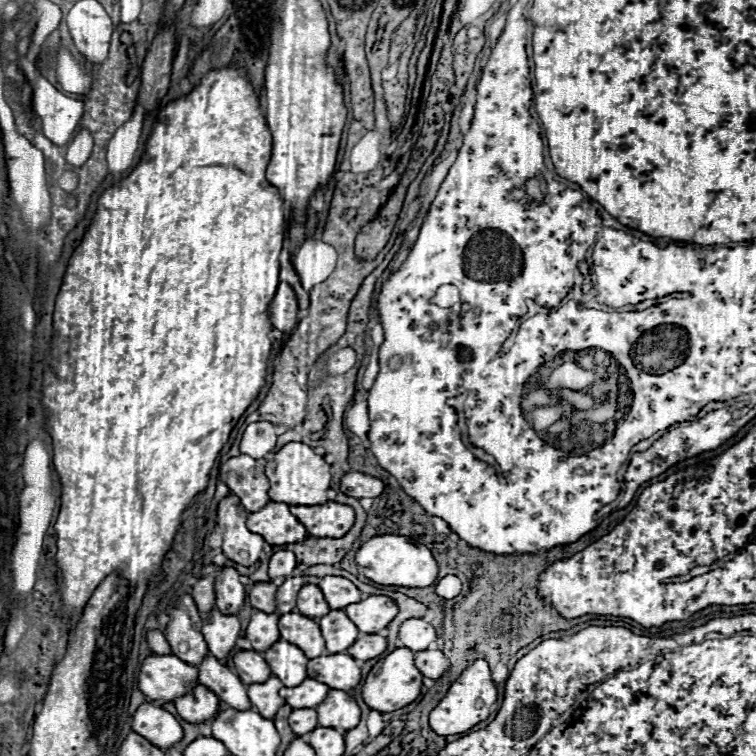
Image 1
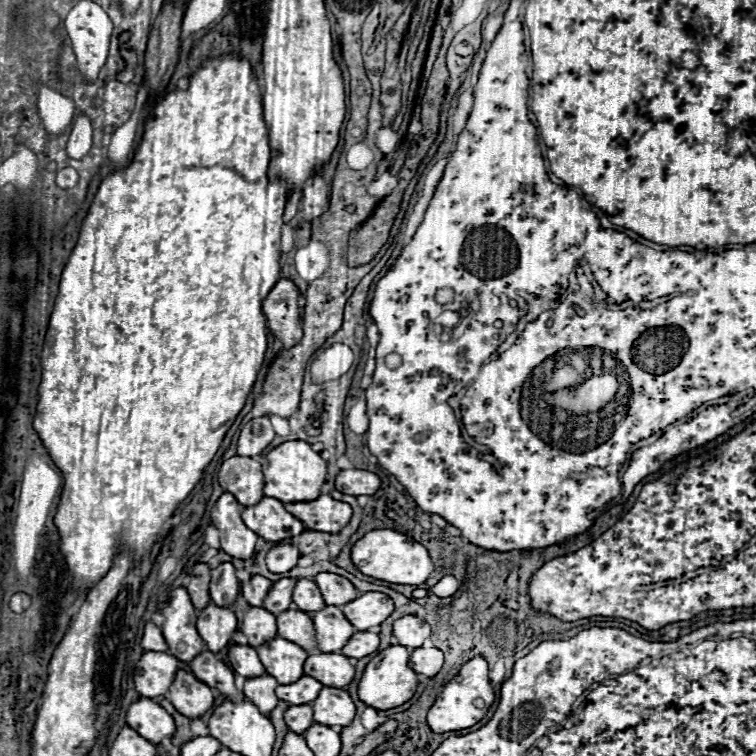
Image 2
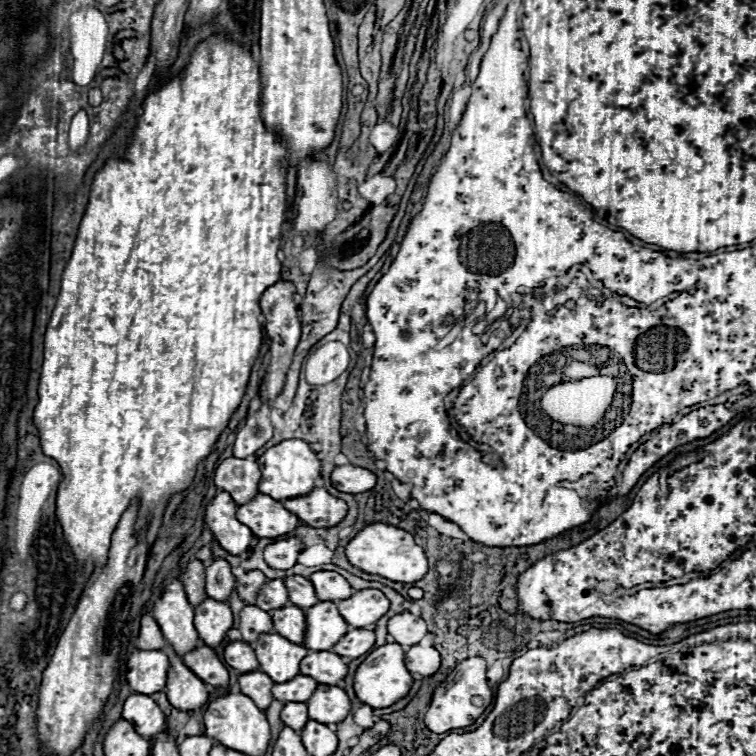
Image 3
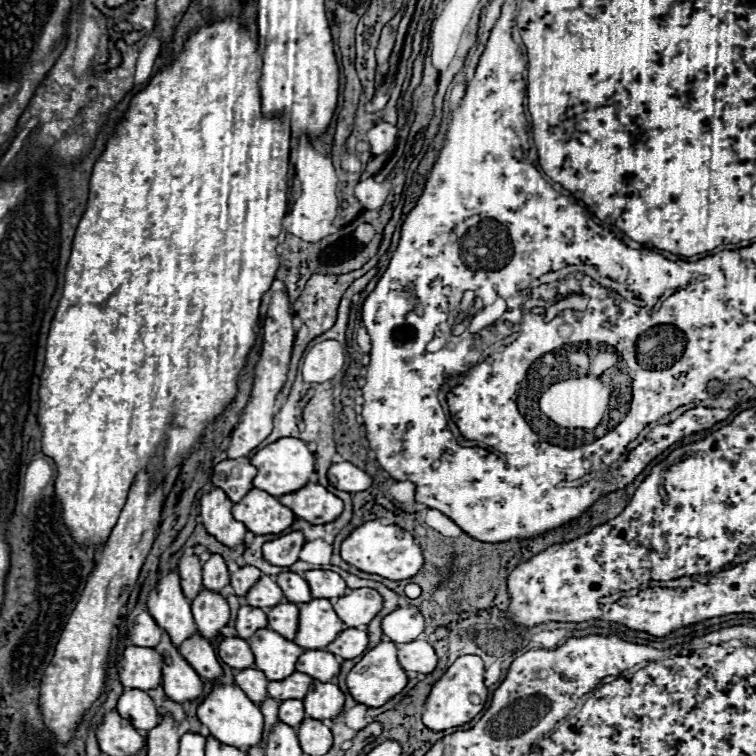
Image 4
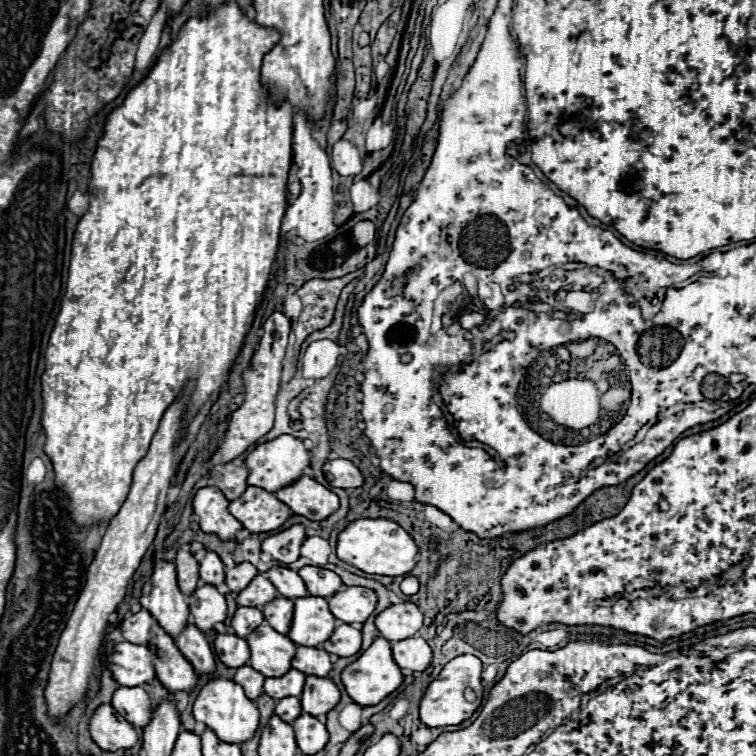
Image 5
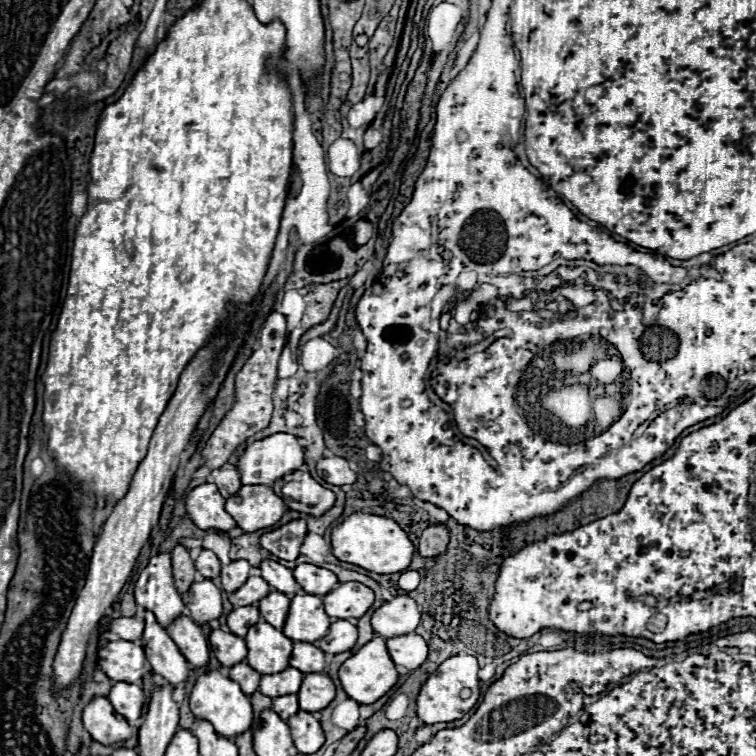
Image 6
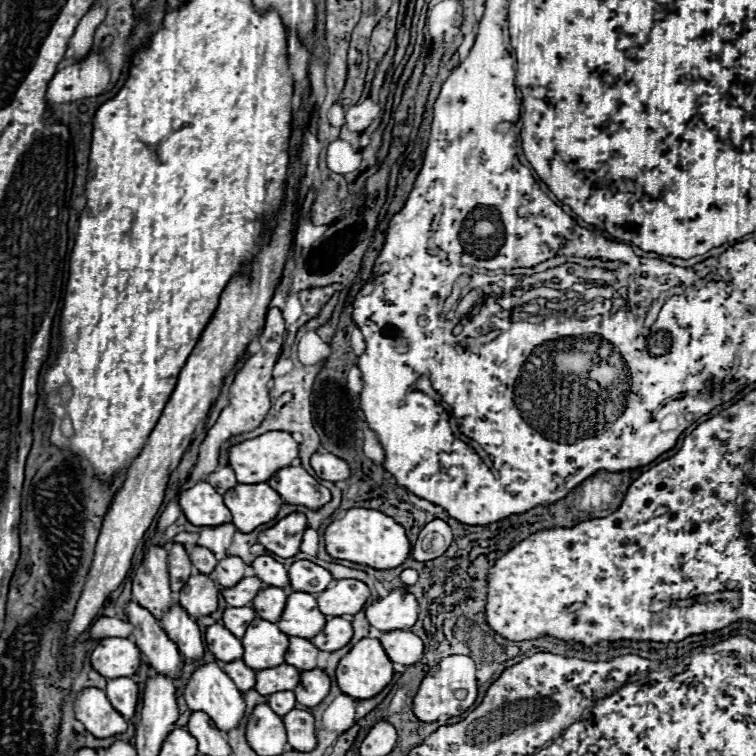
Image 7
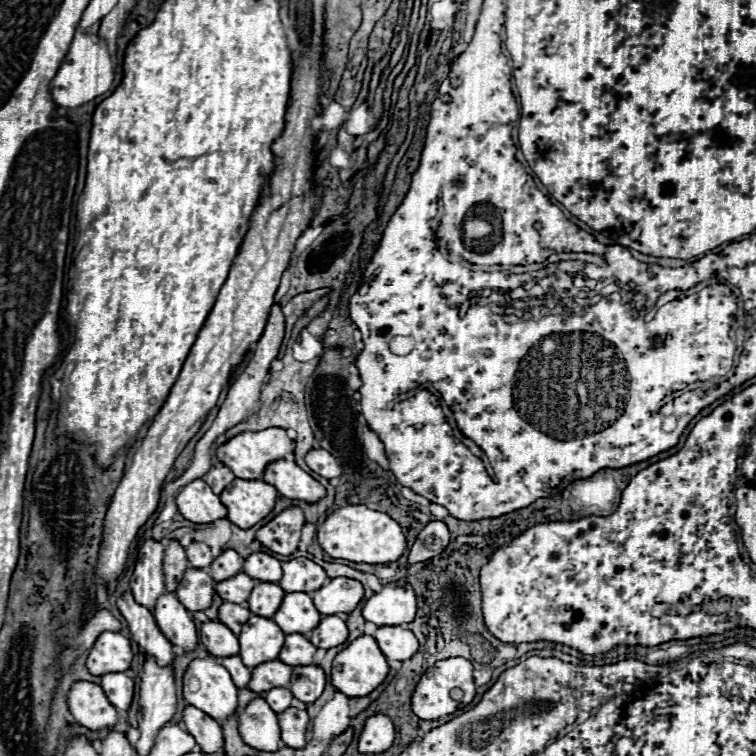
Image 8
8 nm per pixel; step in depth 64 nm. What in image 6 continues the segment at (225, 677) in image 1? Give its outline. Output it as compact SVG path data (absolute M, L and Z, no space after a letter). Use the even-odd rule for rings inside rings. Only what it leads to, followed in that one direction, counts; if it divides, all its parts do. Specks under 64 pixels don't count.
M180 616L174 620L174 624L168 628L168 634L180 648L180 652L186 656L186 660L194 668L206 668L210 662L210 646L206 636L202 634L200 626L190 620L188 616Z

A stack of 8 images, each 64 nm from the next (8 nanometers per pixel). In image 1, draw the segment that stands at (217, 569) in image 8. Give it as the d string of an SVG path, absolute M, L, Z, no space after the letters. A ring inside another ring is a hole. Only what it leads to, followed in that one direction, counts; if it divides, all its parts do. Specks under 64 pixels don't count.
M258 582L248 592L248 600L260 612L278 614L276 612L276 590L278 590L278 586L272 582Z

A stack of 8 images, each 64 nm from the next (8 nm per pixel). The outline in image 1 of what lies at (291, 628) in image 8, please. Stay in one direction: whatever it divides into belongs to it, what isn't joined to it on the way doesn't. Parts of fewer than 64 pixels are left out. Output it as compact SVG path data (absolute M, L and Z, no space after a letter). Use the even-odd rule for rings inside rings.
M330 610L328 616L320 618L320 628L330 654L346 652L360 636L358 628L352 620L348 620L348 616L344 616L342 610Z

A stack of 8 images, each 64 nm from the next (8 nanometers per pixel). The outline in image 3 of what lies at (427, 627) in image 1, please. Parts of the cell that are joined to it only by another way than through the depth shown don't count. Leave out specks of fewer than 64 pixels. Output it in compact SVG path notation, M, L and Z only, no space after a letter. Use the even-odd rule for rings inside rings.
M402 612L388 622L388 634L402 646L418 644L426 636L426 622L410 612Z

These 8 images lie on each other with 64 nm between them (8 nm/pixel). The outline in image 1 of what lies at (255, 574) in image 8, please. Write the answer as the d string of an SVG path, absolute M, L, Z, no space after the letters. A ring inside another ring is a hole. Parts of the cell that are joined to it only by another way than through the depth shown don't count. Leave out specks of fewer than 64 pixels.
M306 584L298 594L298 610L300 610L300 614L304 614L308 618L320 620L322 616L326 616L330 612L330 606L324 600L324 596L316 584Z

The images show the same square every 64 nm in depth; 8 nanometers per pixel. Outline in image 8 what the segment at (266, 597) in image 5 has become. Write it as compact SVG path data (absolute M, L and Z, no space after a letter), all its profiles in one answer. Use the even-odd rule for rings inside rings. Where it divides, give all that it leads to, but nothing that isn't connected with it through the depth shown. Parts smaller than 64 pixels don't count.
M240 572L238 576L226 580L226 582L218 582L216 594L224 600L224 602L232 602L232 604L244 604L252 592L252 588L258 584L256 578L250 578L248 574Z

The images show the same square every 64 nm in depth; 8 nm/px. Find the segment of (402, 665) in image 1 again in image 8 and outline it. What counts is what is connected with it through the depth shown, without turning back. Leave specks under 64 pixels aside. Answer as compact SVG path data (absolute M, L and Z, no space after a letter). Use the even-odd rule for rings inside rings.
M360 636L350 642L332 662L332 684L348 698L360 698L374 692L388 676L390 666L372 636Z

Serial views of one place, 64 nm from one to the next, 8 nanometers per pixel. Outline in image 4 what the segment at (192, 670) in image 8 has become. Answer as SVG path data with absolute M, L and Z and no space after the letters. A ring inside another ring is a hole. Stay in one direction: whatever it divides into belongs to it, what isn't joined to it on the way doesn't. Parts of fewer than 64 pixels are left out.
M216 684L212 694L206 696L198 706L198 720L210 730L216 740L244 752L252 746L260 746L264 738L264 716L260 712L260 706L256 706L238 686Z

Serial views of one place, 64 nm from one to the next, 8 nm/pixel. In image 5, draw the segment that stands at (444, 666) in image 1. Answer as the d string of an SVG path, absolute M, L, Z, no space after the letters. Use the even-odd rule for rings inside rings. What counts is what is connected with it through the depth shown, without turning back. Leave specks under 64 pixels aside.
M406 638L400 642L392 642L392 654L400 668L408 668L412 672L424 672L432 664L432 650L424 638Z

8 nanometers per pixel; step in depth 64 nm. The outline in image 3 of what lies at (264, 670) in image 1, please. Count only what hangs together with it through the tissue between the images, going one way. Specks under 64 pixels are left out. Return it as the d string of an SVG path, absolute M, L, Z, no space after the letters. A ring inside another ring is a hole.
M230 642L224 648L224 660L226 660L228 666L232 666L234 670L238 670L240 674L244 674L244 672L256 672L260 668L252 646L246 644L246 642Z

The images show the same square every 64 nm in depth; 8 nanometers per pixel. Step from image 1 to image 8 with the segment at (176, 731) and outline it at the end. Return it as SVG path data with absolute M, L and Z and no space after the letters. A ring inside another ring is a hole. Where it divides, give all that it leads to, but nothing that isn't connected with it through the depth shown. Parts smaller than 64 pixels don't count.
M122 672L116 674L104 674L102 676L102 688L108 700L112 702L114 708L128 712L132 698L134 698L134 680L128 678Z

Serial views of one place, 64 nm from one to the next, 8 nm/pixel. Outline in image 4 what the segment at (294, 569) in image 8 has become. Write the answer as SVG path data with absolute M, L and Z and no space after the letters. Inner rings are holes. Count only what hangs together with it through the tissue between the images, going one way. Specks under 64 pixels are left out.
M308 570L304 578L308 580L314 598L332 600L336 596L344 596L344 592L348 590L344 578L330 570Z

